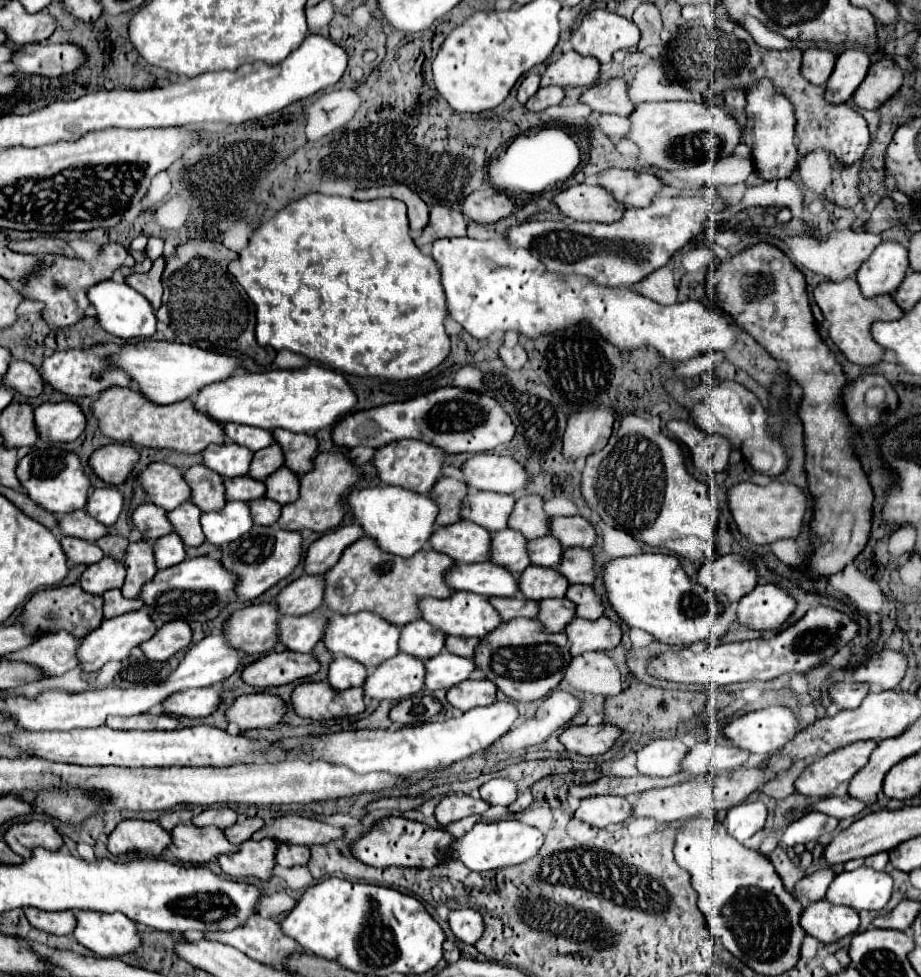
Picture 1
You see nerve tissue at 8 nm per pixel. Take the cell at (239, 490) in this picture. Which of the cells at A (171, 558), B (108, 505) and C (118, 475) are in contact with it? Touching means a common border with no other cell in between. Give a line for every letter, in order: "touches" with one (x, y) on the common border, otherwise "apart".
A: apart
B: apart
C: apart

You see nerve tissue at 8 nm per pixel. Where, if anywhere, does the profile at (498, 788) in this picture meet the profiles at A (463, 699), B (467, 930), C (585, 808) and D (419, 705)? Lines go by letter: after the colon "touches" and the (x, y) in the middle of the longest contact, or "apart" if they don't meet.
A: apart
B: apart
C: apart
D: apart

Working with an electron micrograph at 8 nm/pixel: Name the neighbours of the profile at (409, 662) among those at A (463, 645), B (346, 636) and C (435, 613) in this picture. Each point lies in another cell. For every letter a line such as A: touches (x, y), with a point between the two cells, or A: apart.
A: apart
B: touches (382, 662)
C: apart

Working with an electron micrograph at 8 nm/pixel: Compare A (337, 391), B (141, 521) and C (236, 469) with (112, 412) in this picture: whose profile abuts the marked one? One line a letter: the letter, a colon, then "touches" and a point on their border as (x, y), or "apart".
A: touches (203, 413)
B: apart
C: touches (212, 444)

